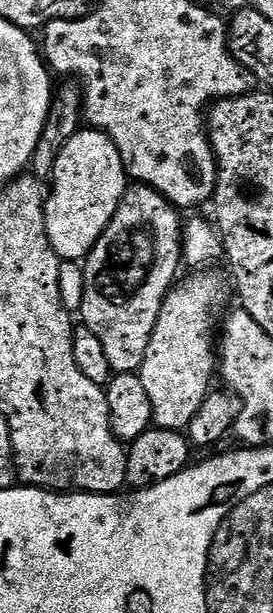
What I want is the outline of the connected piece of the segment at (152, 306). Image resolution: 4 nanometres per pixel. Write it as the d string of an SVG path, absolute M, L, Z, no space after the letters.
M129 184L118 203L118 211L114 211L114 219L110 219L106 231L83 262L86 295L79 316L84 317L83 328L101 341L113 374L134 373L142 367L150 335L158 323L164 300L177 280L176 272L182 266L182 220L179 216L176 206L158 191L148 185Z

